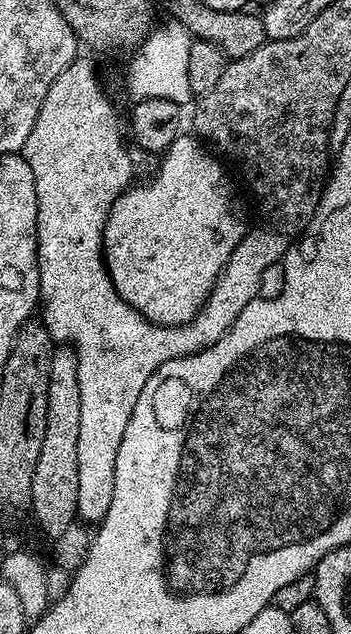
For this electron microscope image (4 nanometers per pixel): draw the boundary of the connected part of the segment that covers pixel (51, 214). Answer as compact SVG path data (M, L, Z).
M83 57L74 58L69 68L53 80L53 88L49 88L49 93L45 95L41 112L37 112L37 124L33 124L33 132L29 132L29 140L25 140L21 153L29 168L33 168L33 180L37 184L41 321L56 343L73 344L77 356L77 380L83 378L83 382L87 382L87 370L91 370L91 386L83 386L81 414L91 414L91 406L95 406L95 414L107 414L107 418L103 418L103 426L107 426L103 434L107 434L107 438L111 438L111 434L119 438L119 434L125 436L125 424L129 424L130 420L127 414L133 416L131 402L137 404L141 388L145 388L145 380L149 380L161 364L174 358L184 358L186 354L196 354L199 350L208 350L214 342L221 340L233 320L241 316L241 310L260 297L263 277L270 266L278 267L282 263L289 238L272 228L248 229L219 273L207 303L199 309L192 322L181 326L160 326L157 322L150 322L119 297L113 280L107 274L103 257L103 229L113 204L132 185L131 156L129 146L123 143L119 122L115 119L115 106L107 99L99 83L94 64Z

